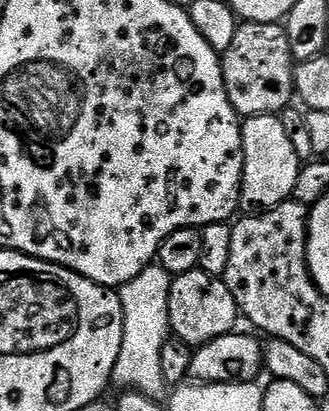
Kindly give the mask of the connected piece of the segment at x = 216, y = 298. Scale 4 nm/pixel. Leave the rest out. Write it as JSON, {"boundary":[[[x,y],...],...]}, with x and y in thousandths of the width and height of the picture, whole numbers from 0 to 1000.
{"boundary":[[[608,652],[526,674],[526,693],[508,725],[508,754],[523,815],[590,842],[678,822],[723,796],[720,737],[714,725],[702,725],[702,706],[690,706],[681,679],[614,662]]]}

